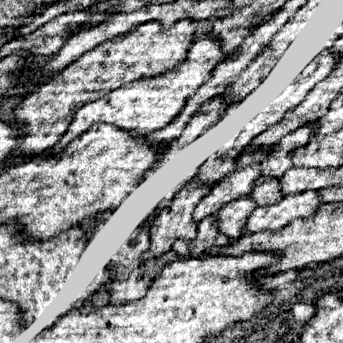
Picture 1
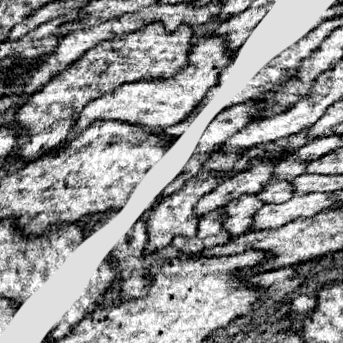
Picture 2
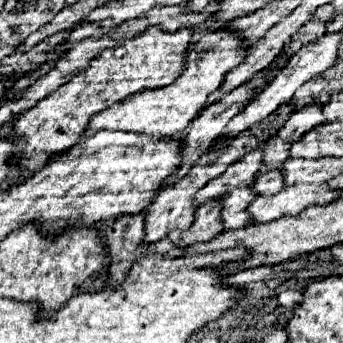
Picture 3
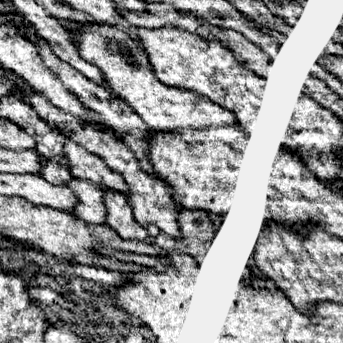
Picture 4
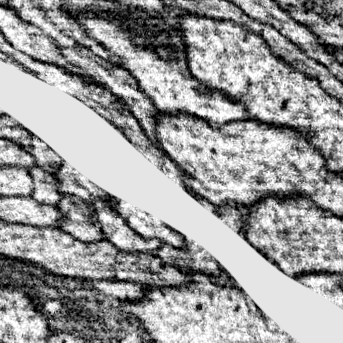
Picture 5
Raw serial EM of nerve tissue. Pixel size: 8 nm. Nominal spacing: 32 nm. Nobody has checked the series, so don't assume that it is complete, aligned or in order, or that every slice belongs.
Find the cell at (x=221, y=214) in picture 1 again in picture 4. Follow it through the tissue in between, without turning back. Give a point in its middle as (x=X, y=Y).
(x=90, y=197)

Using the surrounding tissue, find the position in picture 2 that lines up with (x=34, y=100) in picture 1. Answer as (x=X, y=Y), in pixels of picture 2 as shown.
(x=39, y=102)

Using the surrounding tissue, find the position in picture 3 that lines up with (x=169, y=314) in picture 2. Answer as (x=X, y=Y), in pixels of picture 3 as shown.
(x=155, y=308)

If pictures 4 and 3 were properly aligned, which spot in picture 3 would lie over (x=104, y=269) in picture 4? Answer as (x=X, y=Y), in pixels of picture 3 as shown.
(x=233, y=271)

